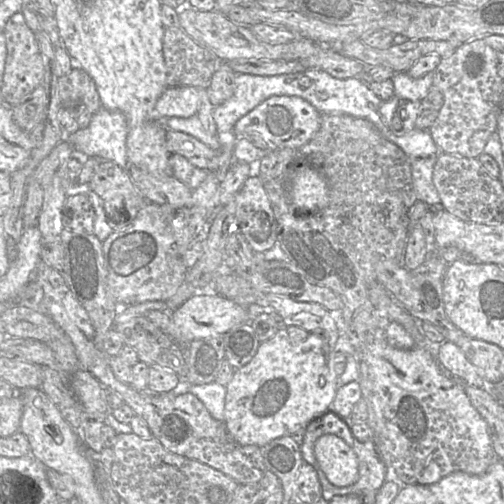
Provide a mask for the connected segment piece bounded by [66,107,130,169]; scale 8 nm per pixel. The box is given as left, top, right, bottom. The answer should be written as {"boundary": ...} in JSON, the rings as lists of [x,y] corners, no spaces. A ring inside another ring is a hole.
{"boundary":[[[100,108],[92,115],[89,125],[66,137],[76,151],[88,157],[111,161],[123,169],[130,165],[127,158],[128,123],[119,111]]]}

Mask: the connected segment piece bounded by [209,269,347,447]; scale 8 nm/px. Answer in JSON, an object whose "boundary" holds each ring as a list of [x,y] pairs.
{"boundary":[[[226,269],[218,272],[212,280],[209,282],[209,287],[211,287],[211,292],[217,295],[221,295],[227,299],[233,300],[234,302],[242,305],[242,306],[250,306],[250,305],[258,305],[264,308],[270,308],[273,312],[276,312],[282,319],[282,327],[277,331],[277,333],[272,336],[270,339],[262,342],[258,348],[257,353],[252,358],[252,360],[235,371],[232,380],[226,386],[226,397],[225,397],[225,409],[224,409],[224,423],[227,428],[227,431],[231,435],[231,437],[241,445],[257,445],[259,447],[263,447],[268,442],[273,439],[289,436],[295,430],[301,427],[307,427],[308,422],[314,418],[315,416],[320,416],[326,411],[329,411],[329,407],[333,402],[336,392],[338,390],[337,377],[341,375],[345,369],[345,363],[336,363],[335,370],[329,369],[327,365],[327,356],[330,352],[337,353],[336,343],[339,338],[339,335],[347,335],[345,333],[343,318],[341,315],[341,309],[339,310],[328,310],[322,305],[318,303],[312,302],[300,302],[293,300],[285,295],[275,295],[275,294],[267,294],[260,292],[253,288],[248,281],[246,281],[243,277],[236,273],[232,273]]]}

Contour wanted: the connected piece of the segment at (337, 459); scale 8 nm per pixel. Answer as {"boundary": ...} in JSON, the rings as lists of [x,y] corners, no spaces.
{"boundary":[[[325,434],[317,439],[314,454],[328,481],[336,487],[352,485],[358,477],[358,460],[341,438]]]}

